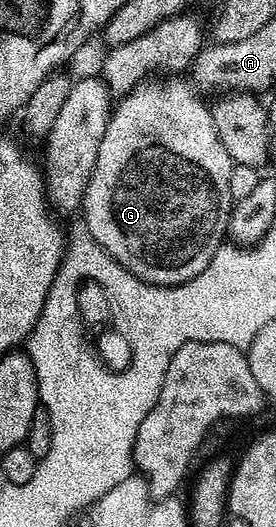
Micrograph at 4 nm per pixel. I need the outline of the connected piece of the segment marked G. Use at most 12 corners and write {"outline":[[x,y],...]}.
{"outline":[[179,75],[112,108],[82,224],[150,285],[228,236],[232,159]]}

